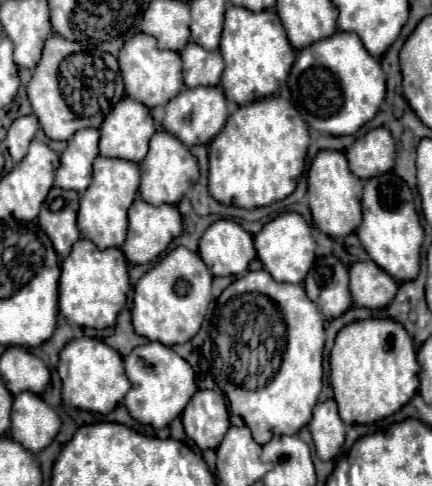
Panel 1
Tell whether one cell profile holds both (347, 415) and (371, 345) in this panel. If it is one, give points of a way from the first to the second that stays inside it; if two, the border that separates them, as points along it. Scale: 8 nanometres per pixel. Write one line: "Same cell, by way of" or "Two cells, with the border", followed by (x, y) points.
Same cell, by way of (346, 412)

